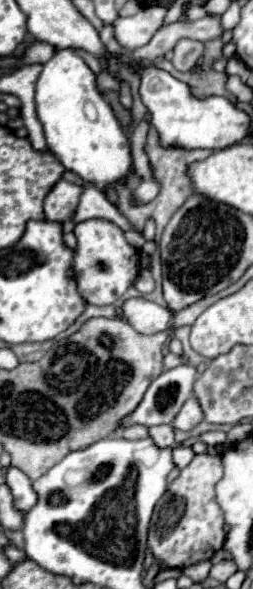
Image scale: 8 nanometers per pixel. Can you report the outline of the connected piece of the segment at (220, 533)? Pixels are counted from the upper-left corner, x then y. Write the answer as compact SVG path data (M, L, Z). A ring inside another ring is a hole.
M197 454L181 476L169 484L167 498L155 510L149 526L149 550L171 568L185 568L201 560L209 560L225 542L225 522L215 500L215 486L223 478L223 464L213 454Z

